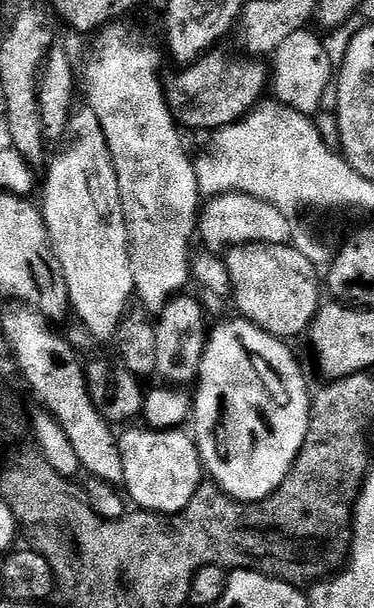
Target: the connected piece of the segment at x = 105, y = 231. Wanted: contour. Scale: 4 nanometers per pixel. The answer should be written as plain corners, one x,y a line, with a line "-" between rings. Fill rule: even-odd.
73,108
68,119
66,133
67,136
76,138
53,161
51,158
47,162
48,174
42,177
44,199
40,201
41,212
47,224
52,250
66,279
69,308
73,316
78,317
77,322
93,340
108,340
109,342
115,336
116,329
128,311
128,303
135,292
133,271
130,270
125,213
122,211
118,191
118,175
112,166
112,156
102,127
98,123
98,115
94,115
92,109

